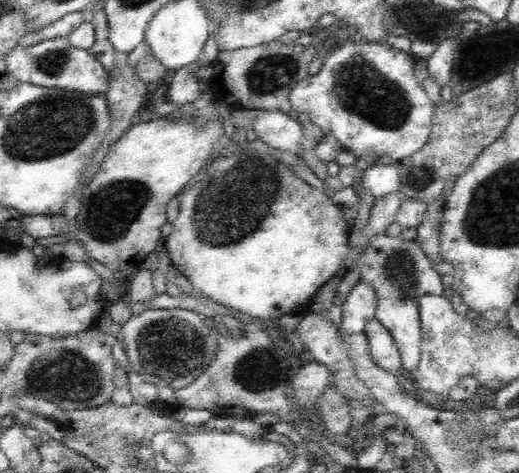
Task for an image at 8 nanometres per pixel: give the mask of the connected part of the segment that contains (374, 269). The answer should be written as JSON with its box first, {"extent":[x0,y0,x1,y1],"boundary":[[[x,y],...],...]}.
{"extent":[353,233,444,372],"boundary":[[[383,233],[369,239],[369,245],[359,253],[359,258],[353,269],[359,272],[359,282],[365,282],[377,292],[377,307],[374,317],[377,318],[393,336],[400,354],[402,369],[412,372],[421,361],[422,331],[420,322],[419,302],[422,295],[441,295],[444,290],[441,274],[431,264],[431,260],[421,251],[417,240],[405,240],[401,236],[390,237]]]}

